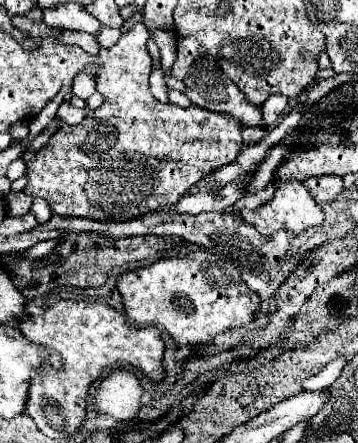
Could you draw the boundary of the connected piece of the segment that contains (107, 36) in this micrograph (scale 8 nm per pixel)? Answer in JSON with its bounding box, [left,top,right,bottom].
[95,25,121,49]

